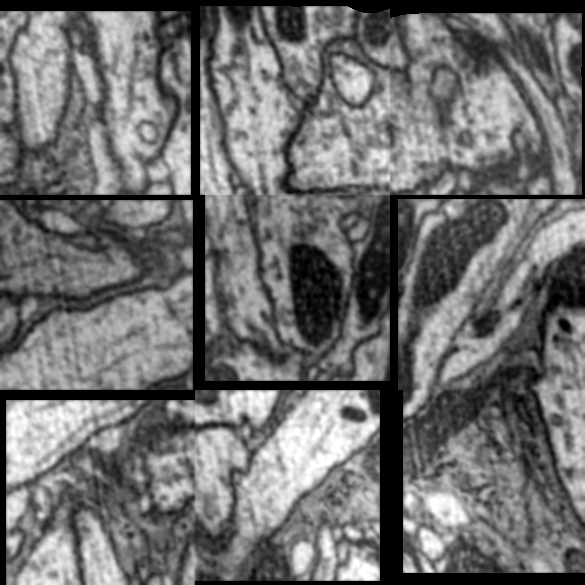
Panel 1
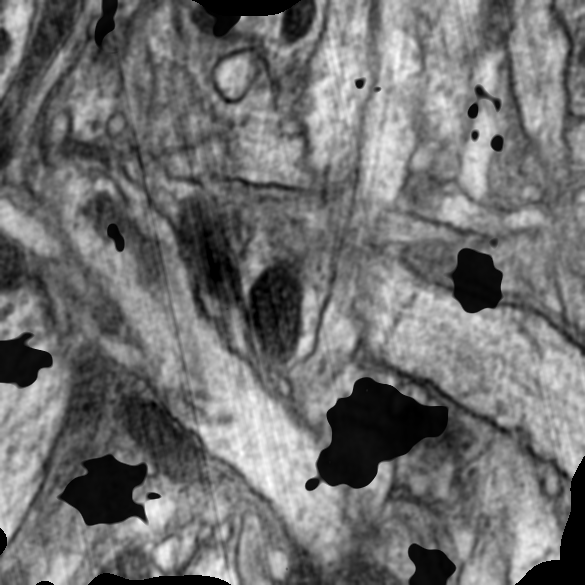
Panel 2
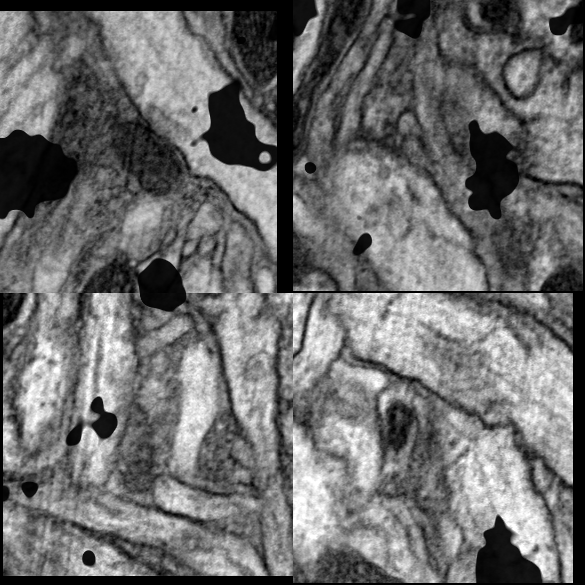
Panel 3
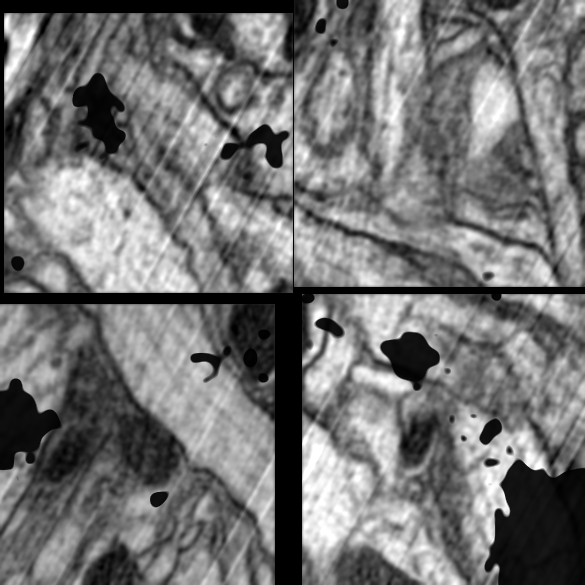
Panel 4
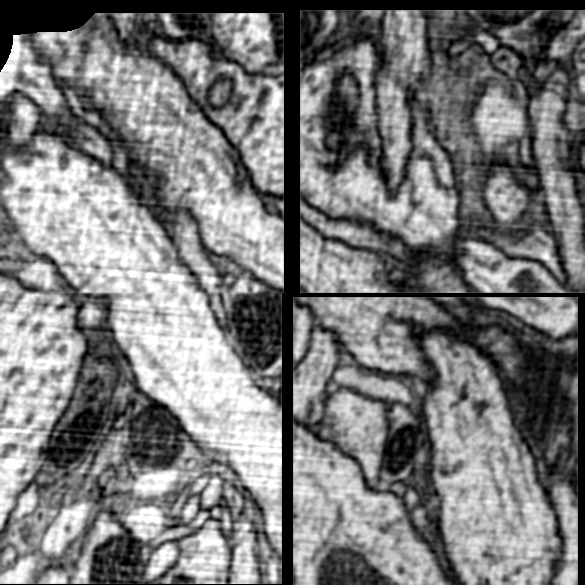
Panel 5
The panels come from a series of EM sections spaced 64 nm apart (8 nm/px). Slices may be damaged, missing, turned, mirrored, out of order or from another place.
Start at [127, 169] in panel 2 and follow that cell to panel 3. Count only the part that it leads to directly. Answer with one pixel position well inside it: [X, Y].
[413, 150]

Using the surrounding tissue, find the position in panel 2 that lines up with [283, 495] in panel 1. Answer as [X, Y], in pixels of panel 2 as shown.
[290, 499]

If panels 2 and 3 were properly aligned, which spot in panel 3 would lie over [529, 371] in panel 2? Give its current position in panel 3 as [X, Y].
[516, 368]

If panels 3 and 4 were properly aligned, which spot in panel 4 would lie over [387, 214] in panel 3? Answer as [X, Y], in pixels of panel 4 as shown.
[101, 228]

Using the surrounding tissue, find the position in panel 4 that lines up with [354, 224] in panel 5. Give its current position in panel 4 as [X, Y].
[348, 208]

